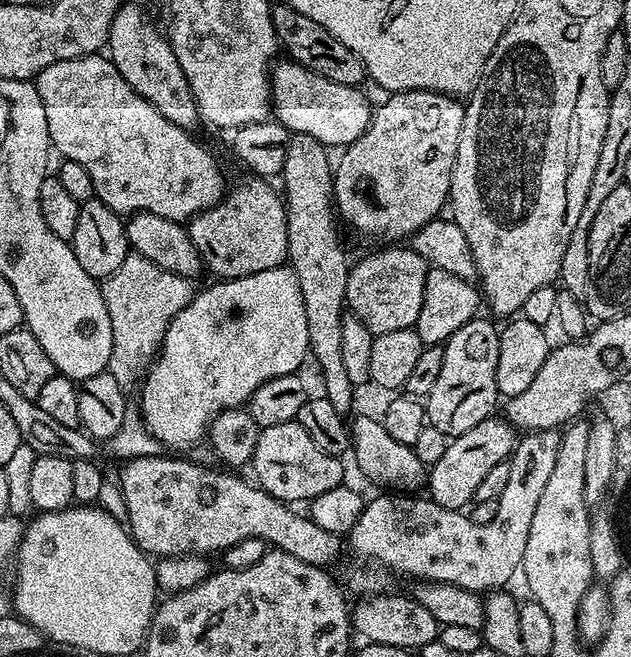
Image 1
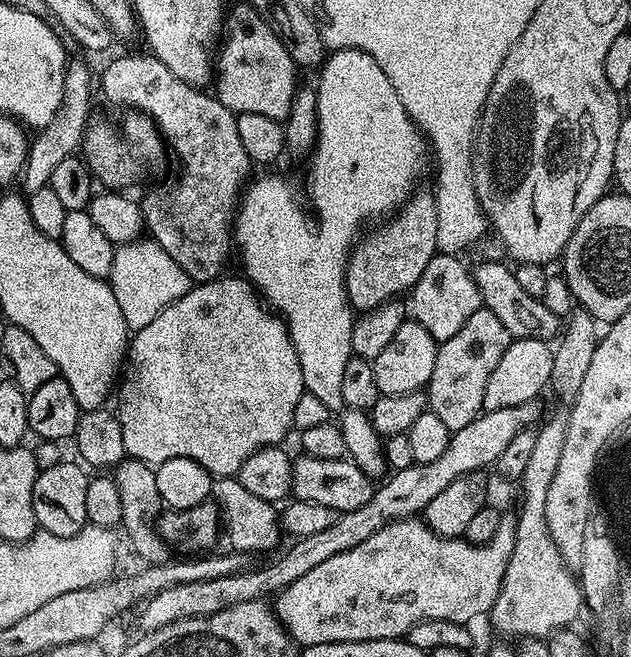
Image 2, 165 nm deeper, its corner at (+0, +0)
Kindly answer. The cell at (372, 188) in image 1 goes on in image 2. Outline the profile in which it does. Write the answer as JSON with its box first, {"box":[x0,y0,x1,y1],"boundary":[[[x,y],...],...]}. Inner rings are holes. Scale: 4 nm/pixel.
{"box":[344,191,438,314],"boundary":[[[413,191],[412,197],[399,210],[387,217],[372,233],[369,231],[352,249],[344,285],[348,291],[349,305],[363,314],[404,295],[422,278],[422,270],[430,258],[438,255],[438,206],[431,191]]]}

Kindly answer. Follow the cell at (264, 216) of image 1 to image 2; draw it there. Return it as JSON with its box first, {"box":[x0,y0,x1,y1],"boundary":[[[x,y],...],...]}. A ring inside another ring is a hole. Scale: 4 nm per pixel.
{"box":[98,54,254,284],"boundary":[[[143,54],[144,56],[120,56],[117,60],[112,60],[104,68],[104,73],[99,73],[98,88],[104,91],[104,96],[116,108],[124,108],[123,110],[131,110],[133,112],[141,112],[144,116],[149,116],[156,124],[156,128],[160,131],[164,138],[165,145],[176,155],[176,160],[180,163],[180,173],[176,176],[173,184],[164,184],[161,188],[152,188],[145,194],[144,200],[139,201],[140,209],[144,215],[144,226],[147,235],[156,241],[158,246],[162,246],[162,250],[166,250],[166,254],[170,254],[170,258],[174,258],[174,262],[178,262],[178,266],[182,266],[182,270],[186,270],[188,277],[196,284],[205,284],[207,280],[215,280],[225,271],[224,263],[228,260],[228,251],[231,253],[234,248],[234,217],[238,207],[238,201],[246,187],[246,181],[249,179],[248,171],[254,168],[251,160],[246,154],[246,149],[242,146],[242,141],[238,139],[238,122],[236,121],[237,113],[232,112],[226,106],[222,106],[222,102],[216,99],[215,95],[209,94],[204,88],[195,88],[186,82],[182,82],[182,78],[177,78],[167,66],[162,66],[162,62],[157,56],[151,54]]]}

